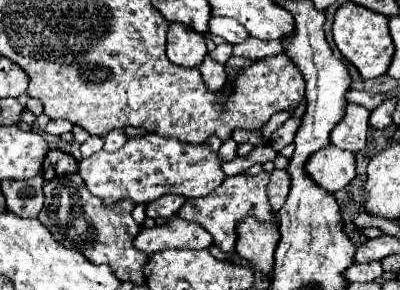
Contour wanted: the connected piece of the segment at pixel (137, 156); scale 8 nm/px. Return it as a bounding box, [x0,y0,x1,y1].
[80,135,222,205]

